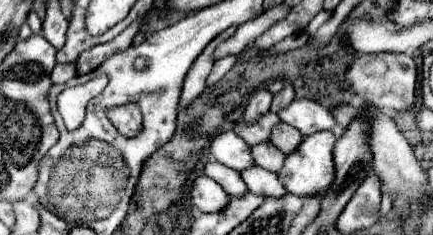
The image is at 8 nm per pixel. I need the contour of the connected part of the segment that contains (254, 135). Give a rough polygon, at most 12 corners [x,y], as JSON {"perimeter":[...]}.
{"perimeter":[[265,113],[251,129],[243,129],[239,121],[235,133],[249,147],[269,143],[271,131],[281,119]]}

